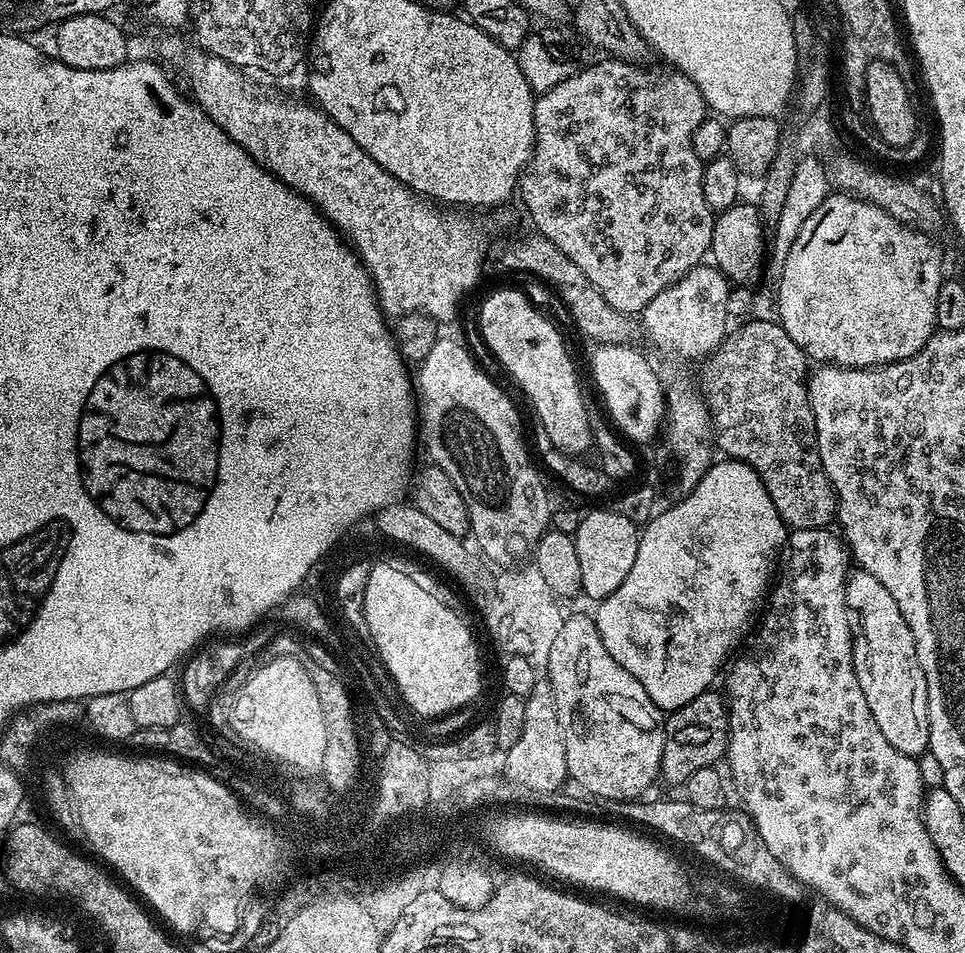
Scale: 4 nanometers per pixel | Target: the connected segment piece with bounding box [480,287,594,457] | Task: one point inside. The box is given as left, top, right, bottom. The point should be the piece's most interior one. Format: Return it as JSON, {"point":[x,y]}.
{"point":[525,344]}

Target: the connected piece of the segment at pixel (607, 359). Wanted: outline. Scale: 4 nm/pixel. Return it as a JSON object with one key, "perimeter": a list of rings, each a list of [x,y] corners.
{"perimeter":[[[624,344],[599,345],[592,356],[592,376],[619,435],[629,441],[655,441],[666,420],[666,388],[660,385],[660,376],[652,369],[651,362],[638,349],[628,347]]]}

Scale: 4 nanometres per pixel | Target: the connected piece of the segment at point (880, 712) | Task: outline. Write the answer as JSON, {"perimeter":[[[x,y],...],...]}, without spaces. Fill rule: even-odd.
{"perimeter":[[[856,570],[849,575],[844,583],[844,607],[854,617],[852,661],[866,706],[870,706],[870,714],[874,714],[874,722],[878,722],[886,742],[894,750],[918,758],[928,751],[930,714],[926,674],[922,674],[918,662],[914,634],[910,634],[910,626],[906,626],[906,618],[902,618],[902,610],[898,610],[890,590],[869,572]]]}

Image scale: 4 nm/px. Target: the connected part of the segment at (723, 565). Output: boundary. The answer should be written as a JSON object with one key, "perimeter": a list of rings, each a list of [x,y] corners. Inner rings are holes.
{"perimeter":[[[724,458],[721,461],[721,464],[720,461],[713,463],[706,475],[698,482],[698,486],[694,486],[694,490],[688,496],[677,499],[675,501],[677,504],[673,508],[666,509],[664,513],[661,511],[659,514],[653,515],[652,519],[643,525],[638,555],[634,558],[634,566],[630,566],[630,574],[626,574],[622,586],[618,586],[618,590],[614,590],[614,594],[610,594],[605,600],[601,600],[595,605],[594,619],[598,626],[598,634],[602,638],[606,650],[610,650],[610,658],[614,658],[614,662],[618,662],[618,666],[630,670],[630,674],[634,674],[634,678],[638,678],[638,682],[642,682],[646,694],[650,694],[652,701],[668,714],[686,706],[686,702],[698,698],[698,694],[707,692],[713,687],[712,679],[719,674],[724,659],[739,646],[740,639],[747,634],[748,627],[752,624],[752,615],[756,611],[758,611],[757,613],[761,611],[760,599],[763,596],[765,599],[766,593],[769,591],[768,579],[771,576],[773,579],[778,568],[778,561],[782,556],[782,549],[786,544],[784,519],[778,514],[774,502],[770,502],[770,494],[766,490],[766,486],[762,486],[760,475],[749,464],[743,464],[740,460]]]}

